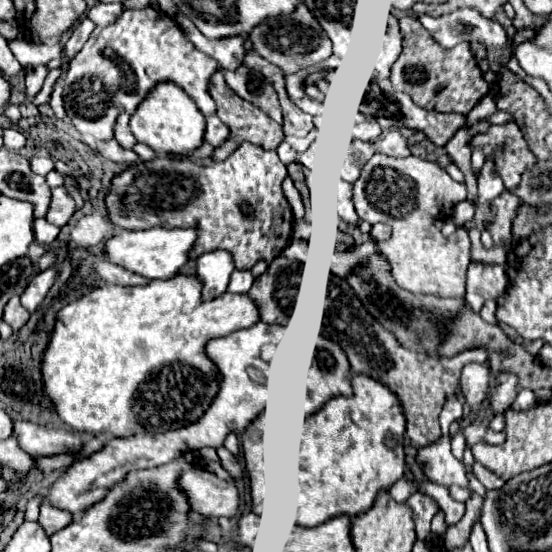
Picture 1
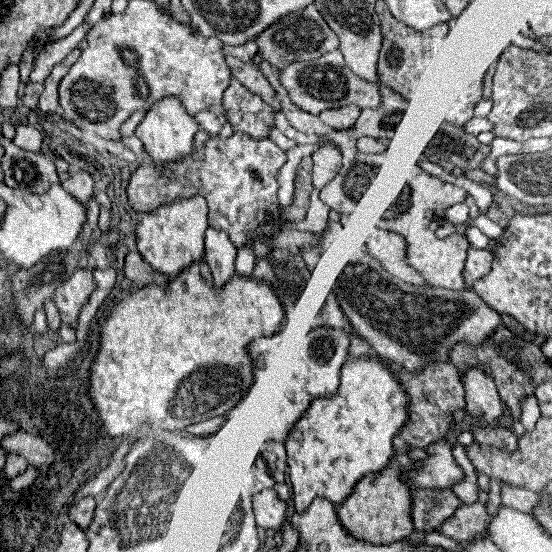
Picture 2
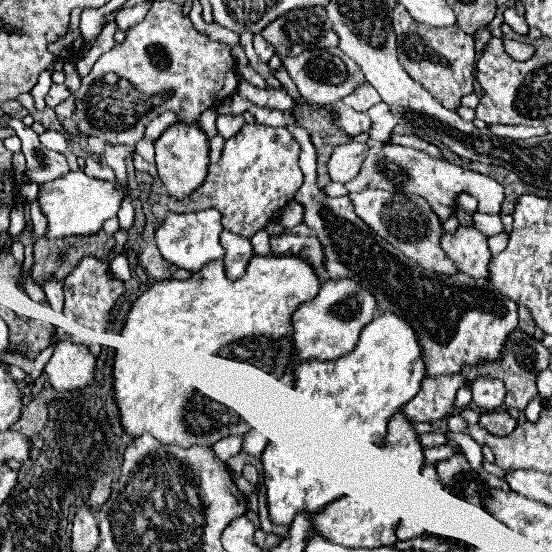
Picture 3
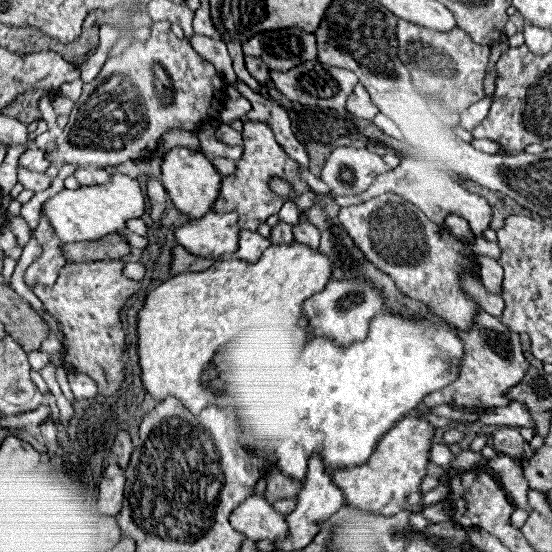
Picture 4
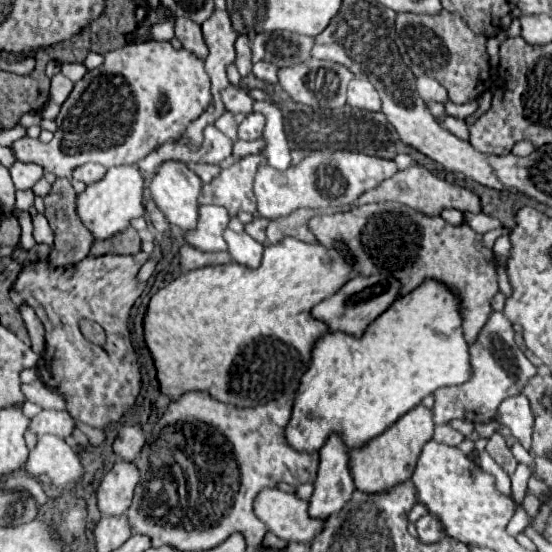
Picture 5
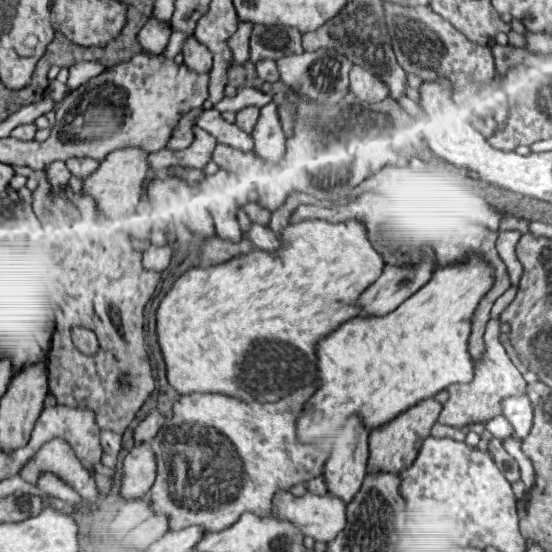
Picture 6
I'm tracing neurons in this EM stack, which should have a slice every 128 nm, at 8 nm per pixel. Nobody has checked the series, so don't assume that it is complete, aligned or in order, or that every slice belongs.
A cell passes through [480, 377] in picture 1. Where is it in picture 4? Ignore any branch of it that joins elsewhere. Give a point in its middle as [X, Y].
[516, 415]

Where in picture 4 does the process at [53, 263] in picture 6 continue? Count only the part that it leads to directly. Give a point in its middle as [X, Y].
[87, 302]

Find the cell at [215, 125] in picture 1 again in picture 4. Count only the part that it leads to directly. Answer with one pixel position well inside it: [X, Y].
[226, 133]

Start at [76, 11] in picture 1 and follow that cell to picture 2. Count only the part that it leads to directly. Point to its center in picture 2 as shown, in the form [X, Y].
[43, 0]

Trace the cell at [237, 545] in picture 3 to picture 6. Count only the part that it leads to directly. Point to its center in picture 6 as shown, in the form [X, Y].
[322, 518]

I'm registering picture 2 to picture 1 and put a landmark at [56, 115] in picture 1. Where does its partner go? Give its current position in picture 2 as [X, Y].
[64, 110]

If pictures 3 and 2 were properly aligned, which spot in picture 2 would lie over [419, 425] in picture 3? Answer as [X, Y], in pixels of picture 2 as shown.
[421, 450]

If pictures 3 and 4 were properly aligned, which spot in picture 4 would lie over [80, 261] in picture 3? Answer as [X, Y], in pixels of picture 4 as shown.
[73, 270]

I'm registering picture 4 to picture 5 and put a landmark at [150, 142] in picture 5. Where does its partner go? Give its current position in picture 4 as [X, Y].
[159, 143]

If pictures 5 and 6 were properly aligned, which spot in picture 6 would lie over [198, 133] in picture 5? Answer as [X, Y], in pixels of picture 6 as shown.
[192, 131]

